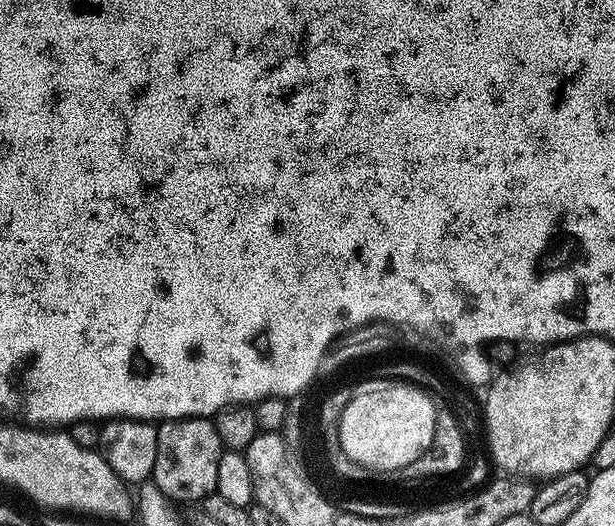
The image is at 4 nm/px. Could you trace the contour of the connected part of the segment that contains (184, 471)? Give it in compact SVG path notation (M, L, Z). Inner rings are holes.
M210 418L172 419L158 424L157 461L153 465L151 479L163 495L179 503L195 503L215 494L217 485L217 461L224 453L223 442L217 437L217 429Z

